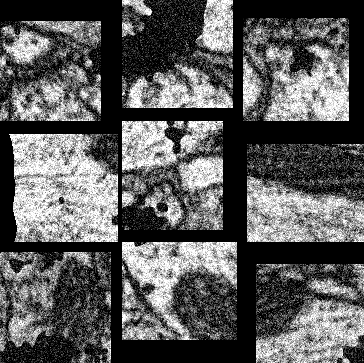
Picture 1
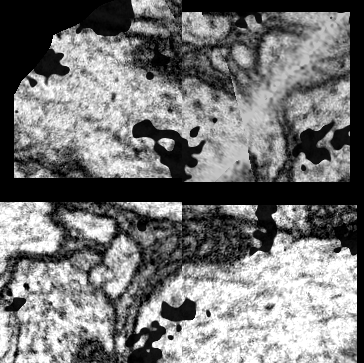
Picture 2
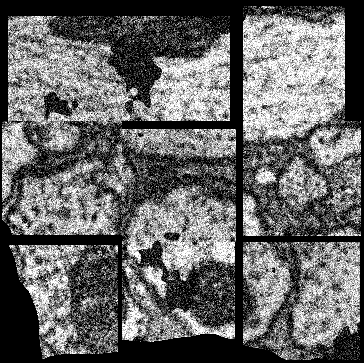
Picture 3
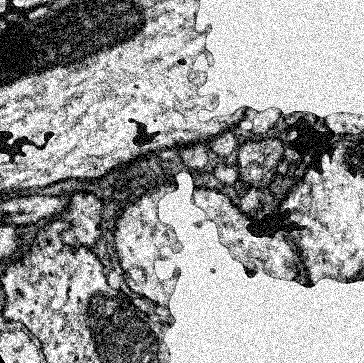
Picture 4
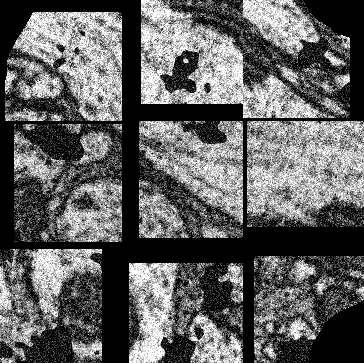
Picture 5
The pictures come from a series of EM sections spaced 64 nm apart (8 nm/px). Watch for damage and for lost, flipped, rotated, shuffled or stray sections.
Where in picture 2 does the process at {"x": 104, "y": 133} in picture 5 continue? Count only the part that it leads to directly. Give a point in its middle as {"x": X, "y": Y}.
{"x": 123, "y": 258}

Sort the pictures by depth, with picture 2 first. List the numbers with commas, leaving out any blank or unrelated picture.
2, 4, 3, 1, 5

